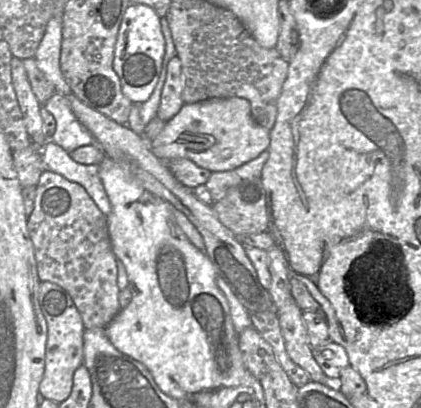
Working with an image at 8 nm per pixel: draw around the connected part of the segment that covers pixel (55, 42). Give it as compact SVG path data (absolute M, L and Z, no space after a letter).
M54 16L49 20L34 59L37 67L53 84L56 93L67 96L71 93L71 89L60 68L62 25L63 16Z

